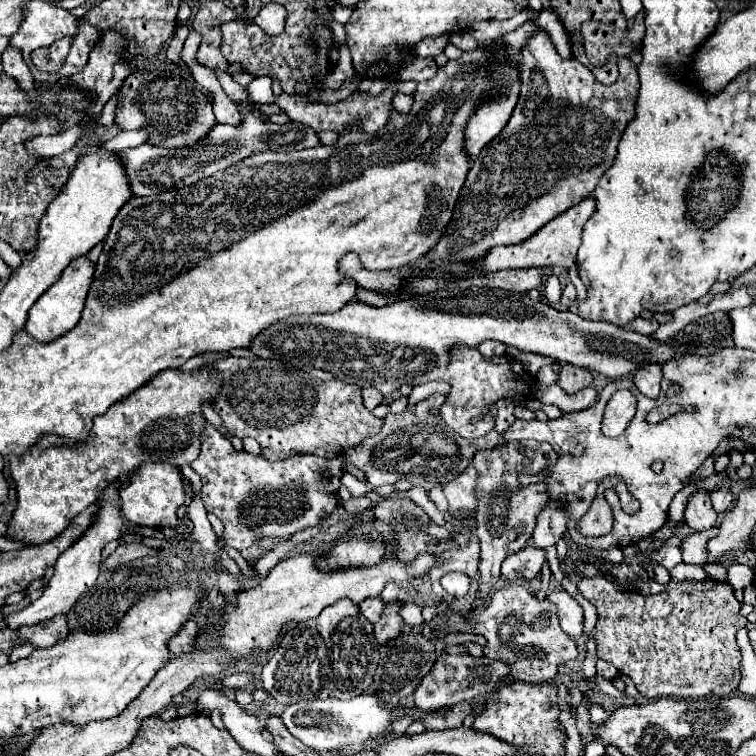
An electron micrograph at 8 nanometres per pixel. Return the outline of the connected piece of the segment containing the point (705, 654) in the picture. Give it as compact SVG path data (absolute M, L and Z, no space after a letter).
M585 578L577 584L577 590L597 608L595 642L597 658L611 662L621 674L629 676L641 696L647 700L671 696L683 700L725 698L737 690L741 674L741 652L735 642L739 628L747 624L747 618L739 614L739 602L733 596L733 588L727 582L671 582L661 594L643 596L637 592L625 592L607 578Z

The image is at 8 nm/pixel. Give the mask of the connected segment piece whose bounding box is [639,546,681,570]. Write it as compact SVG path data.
M663 546L659 550L653 550L651 554L639 554L643 558L643 562L657 562L661 566L665 566L667 570L671 570L673 566L677 566L681 562L681 550L673 548L673 546Z

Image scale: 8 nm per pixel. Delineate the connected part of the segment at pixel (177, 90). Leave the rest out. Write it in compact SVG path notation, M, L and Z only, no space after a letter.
M153 70L133 72L125 80L119 92L115 122L121 130L147 128L149 144L165 148L183 148L199 142L211 130L211 126L215 126L215 116L211 108L211 98L201 92L191 74L173 70Z

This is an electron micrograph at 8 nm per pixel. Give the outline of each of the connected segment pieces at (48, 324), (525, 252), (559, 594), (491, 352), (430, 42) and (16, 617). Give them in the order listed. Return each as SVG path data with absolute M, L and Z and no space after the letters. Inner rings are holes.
M79 256L63 270L61 278L39 296L39 300L31 306L29 320L27 320L27 332L35 340L51 342L77 326L77 322L81 320L81 312L85 308L89 286L93 282L93 272L95 272L95 262L89 260L89 256Z
M589 196L583 202L579 202L577 206L569 208L567 212L553 218L549 224L545 224L529 240L525 240L517 246L491 248L491 252L485 258L481 258L479 272L489 274L489 272L495 272L495 270L503 270L503 268L523 268L523 266L525 268L537 268L537 266L539 268L571 268L571 266L575 266L577 250L579 250L579 244L581 244L583 224L591 218L593 212L595 212L595 198Z
M557 590L549 594L549 600L557 606L557 614L561 620L561 628L571 636L579 638L583 634L583 610L575 598L571 598L565 590Z
M485 340L483 344L479 344L479 352L481 352L485 358L491 358L491 356L503 356L503 354L505 354L505 346L503 346L501 342Z
M427 36L423 40L419 40L411 50L417 54L417 56L437 56L439 52L443 52L447 44L447 36Z
M113 482L107 490L103 490L99 498L99 512L95 516L93 526L71 548L67 548L55 562L53 566L55 572L49 578L41 598L37 602L31 602L27 608L19 612L5 616L5 626L11 630L19 630L19 626L33 626L57 614L67 614L73 608L73 604L77 602L77 598L95 586L95 580L99 576L99 566L101 566L101 550L107 542L119 538L121 528L123 528L123 522L121 522L121 512L119 512L119 482Z

